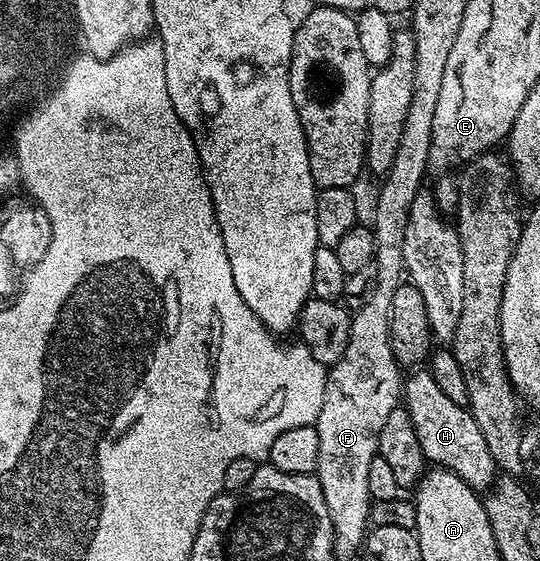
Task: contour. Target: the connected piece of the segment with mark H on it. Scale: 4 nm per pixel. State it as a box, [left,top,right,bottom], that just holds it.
[401,369,499,491]

